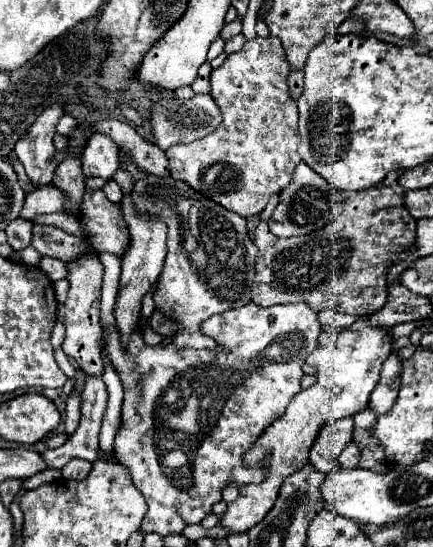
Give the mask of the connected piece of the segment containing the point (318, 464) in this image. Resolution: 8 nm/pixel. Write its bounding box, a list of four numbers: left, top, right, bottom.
[310,417,354,475]

